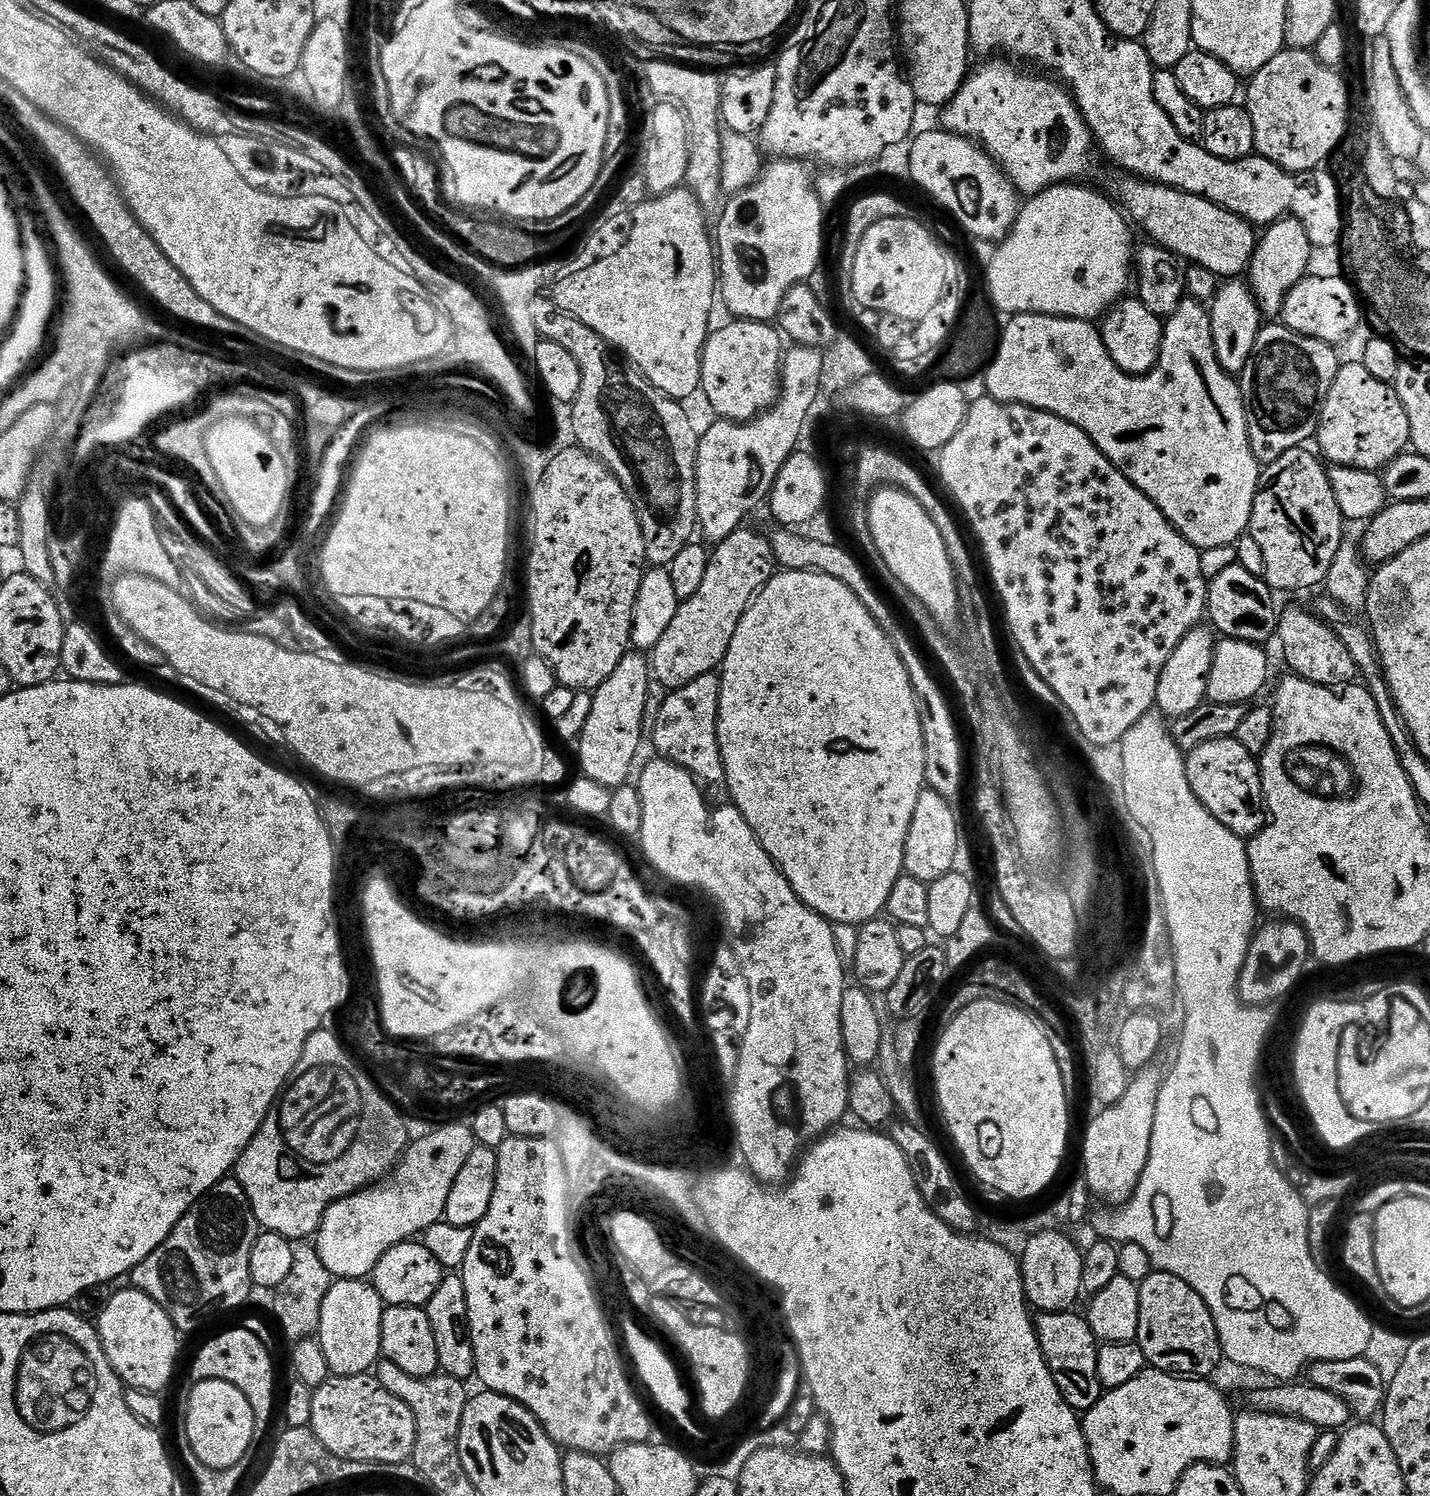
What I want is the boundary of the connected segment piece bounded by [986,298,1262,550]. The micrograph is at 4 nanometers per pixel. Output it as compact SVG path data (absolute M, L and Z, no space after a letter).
M1191 298L1184 299L1174 310L1174 314L1167 318L1164 326L1164 337L1162 338L1162 350L1156 365L1144 376L1131 376L1122 370L1110 358L1106 350L1106 342L1101 329L1090 320L1075 320L1074 318L1062 318L1061 316L1047 316L1046 314L1022 314L1013 315L1008 325L1003 325L1000 332L1000 347L996 349L996 356L986 369L988 376L987 395L993 400L998 400L1002 404L1017 406L1025 404L1025 409L1037 412L1049 412L1074 426L1078 426L1102 450L1102 454L1109 460L1130 483L1138 486L1158 510L1162 510L1171 524L1176 527L1186 537L1195 548L1207 550L1207 548L1224 548L1227 544L1232 544L1240 535L1248 532L1248 523L1252 517L1252 507L1256 491L1260 485L1260 473L1262 465L1254 458L1254 450L1250 450L1250 434L1248 433L1248 419L1244 409L1244 395L1240 392L1237 377L1231 376L1229 372L1224 372L1216 357L1214 350L1214 334L1210 330L1209 309L1198 300Z

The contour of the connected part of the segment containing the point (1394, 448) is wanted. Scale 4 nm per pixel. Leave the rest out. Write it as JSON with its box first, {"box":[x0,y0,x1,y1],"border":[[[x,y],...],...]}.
{"box":[1314,362,1410,472],"border":[[[1344,362],[1334,378],[1334,386],[1330,386],[1324,409],[1320,411],[1320,427],[1314,440],[1320,443],[1319,455],[1329,465],[1380,472],[1409,447],[1410,418],[1406,418],[1395,387],[1378,382],[1363,362]]]}

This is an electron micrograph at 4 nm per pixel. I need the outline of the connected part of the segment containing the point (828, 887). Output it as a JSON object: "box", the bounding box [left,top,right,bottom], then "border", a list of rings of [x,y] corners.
{"box":[716,570,926,926],"border":[[[780,570],[768,581],[767,586],[756,595],[756,599],[748,607],[746,614],[742,614],[742,622],[738,622],[738,630],[734,630],[734,638],[730,638],[730,650],[726,654],[718,675],[720,678],[720,709],[716,723],[718,726],[718,746],[724,763],[726,792],[730,800],[732,796],[731,803],[740,811],[742,818],[746,818],[750,830],[754,830],[754,834],[760,845],[766,850],[766,854],[770,854],[770,858],[776,861],[780,873],[786,878],[786,882],[790,882],[794,894],[798,894],[798,898],[802,898],[802,902],[806,902],[806,906],[810,906],[810,910],[814,910],[819,916],[826,917],[827,920],[832,921],[833,925],[853,924],[859,926],[868,920],[877,919],[887,909],[890,890],[894,890],[894,882],[898,882],[898,878],[904,872],[906,834],[910,830],[910,822],[914,818],[914,806],[918,806],[918,798],[926,790],[926,742],[922,734],[922,718],[918,714],[918,702],[912,689],[910,674],[906,670],[898,650],[893,646],[892,640],[878,626],[878,622],[872,617],[870,610],[866,610],[866,606],[862,606],[858,594],[854,594],[854,590],[850,590],[850,586],[838,582],[838,578],[830,578],[830,574],[822,574],[821,572],[786,572]]]}

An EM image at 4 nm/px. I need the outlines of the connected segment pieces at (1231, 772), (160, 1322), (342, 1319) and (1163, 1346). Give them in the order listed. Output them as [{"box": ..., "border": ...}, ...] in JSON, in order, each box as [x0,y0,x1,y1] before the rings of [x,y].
[{"box":[1187,738,1266,838],"border":[[[1235,738],[1215,740],[1198,746],[1187,753],[1190,790],[1235,836],[1251,838],[1263,830],[1266,823],[1264,791],[1260,781],[1260,765],[1257,757],[1249,754]]]},{"box":[98,1286,182,1394],"border":[[[125,1286],[121,1292],[113,1291],[106,1310],[98,1318],[98,1331],[110,1366],[128,1388],[157,1394],[165,1391],[163,1388],[176,1372],[182,1336],[170,1314],[154,1298],[131,1286]]]},{"box":[318,1279,385,1376],"border":[[[337,1279],[326,1294],[326,1302],[322,1302],[322,1318],[318,1339],[322,1346],[322,1354],[326,1354],[326,1366],[333,1376],[363,1376],[375,1369],[377,1360],[381,1359],[380,1343],[382,1342],[382,1314],[385,1302],[378,1290],[367,1279]]]},{"box":[1135,1270,1222,1378],"border":[[[1153,1270],[1140,1283],[1140,1313],[1138,1314],[1138,1334],[1135,1343],[1139,1344],[1145,1361],[1151,1367],[1170,1372],[1181,1378],[1208,1378],[1219,1364],[1222,1364],[1220,1339],[1214,1318],[1202,1302],[1202,1298],[1182,1278],[1174,1278],[1174,1274],[1166,1274]]]}]

